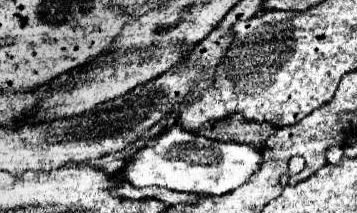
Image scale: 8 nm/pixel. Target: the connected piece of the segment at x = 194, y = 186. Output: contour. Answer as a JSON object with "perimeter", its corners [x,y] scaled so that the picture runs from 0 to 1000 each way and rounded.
{"perimeter":[[[501,592],[468,601],[451,638],[429,648],[401,704],[389,704],[339,798],[345,845],[384,883],[451,873],[496,901],[557,901],[557,911],[636,911],[664,873],[686,864],[737,770],[737,723],[703,676],[613,667],[563,629],[524,620]]]}

